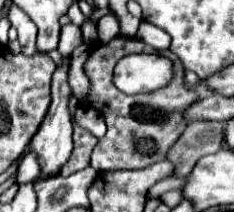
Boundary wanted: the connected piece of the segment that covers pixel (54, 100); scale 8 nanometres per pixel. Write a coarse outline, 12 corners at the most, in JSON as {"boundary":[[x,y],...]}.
{"boundary":[[67,66],[51,82],[49,110],[27,152],[39,176],[57,176],[73,150]]}

